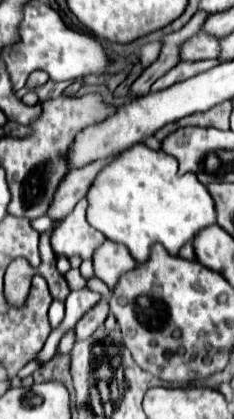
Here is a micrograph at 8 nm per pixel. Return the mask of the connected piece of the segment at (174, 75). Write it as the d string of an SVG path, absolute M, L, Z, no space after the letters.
M216 59L196 61L196 63L192 63L192 61L178 63L176 67L172 67L164 77L160 77L160 79L152 85L152 91L162 91L162 89L166 89L166 87L170 87L170 85L174 85L174 83L178 83L178 81L184 81L184 79L188 79L188 77L194 77L196 73L206 71L206 69L214 67L216 63L218 63Z

